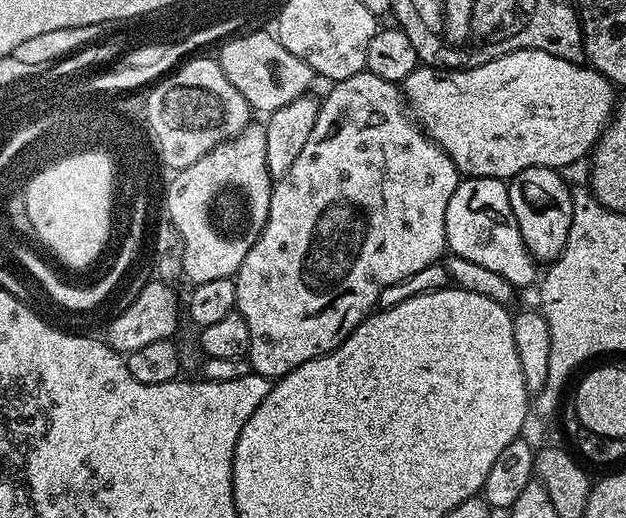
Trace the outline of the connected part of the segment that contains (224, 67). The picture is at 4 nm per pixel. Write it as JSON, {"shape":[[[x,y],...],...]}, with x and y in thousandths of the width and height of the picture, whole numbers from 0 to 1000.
{"shape":[[[412,56],[363,73],[348,93],[356,91],[345,100],[348,124],[358,149],[371,156],[377,180],[383,180],[383,187],[390,187],[407,216],[430,218],[454,210],[454,203],[484,189],[494,178],[489,174],[505,158],[505,147],[498,131],[479,118],[479,110],[460,102],[460,95],[447,87],[442,66],[406,58]]]}

